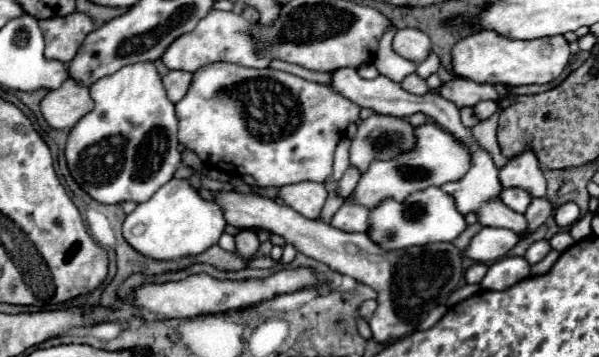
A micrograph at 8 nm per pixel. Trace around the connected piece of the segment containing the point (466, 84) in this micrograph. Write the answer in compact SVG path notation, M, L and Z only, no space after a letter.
M457 77L449 83L443 83L443 87L439 89L439 95L453 101L457 107L467 107L467 105L473 107L473 105L477 105L479 101L485 101L485 99L503 103L503 99L497 95L493 85L475 83L471 79L463 79L463 77Z

